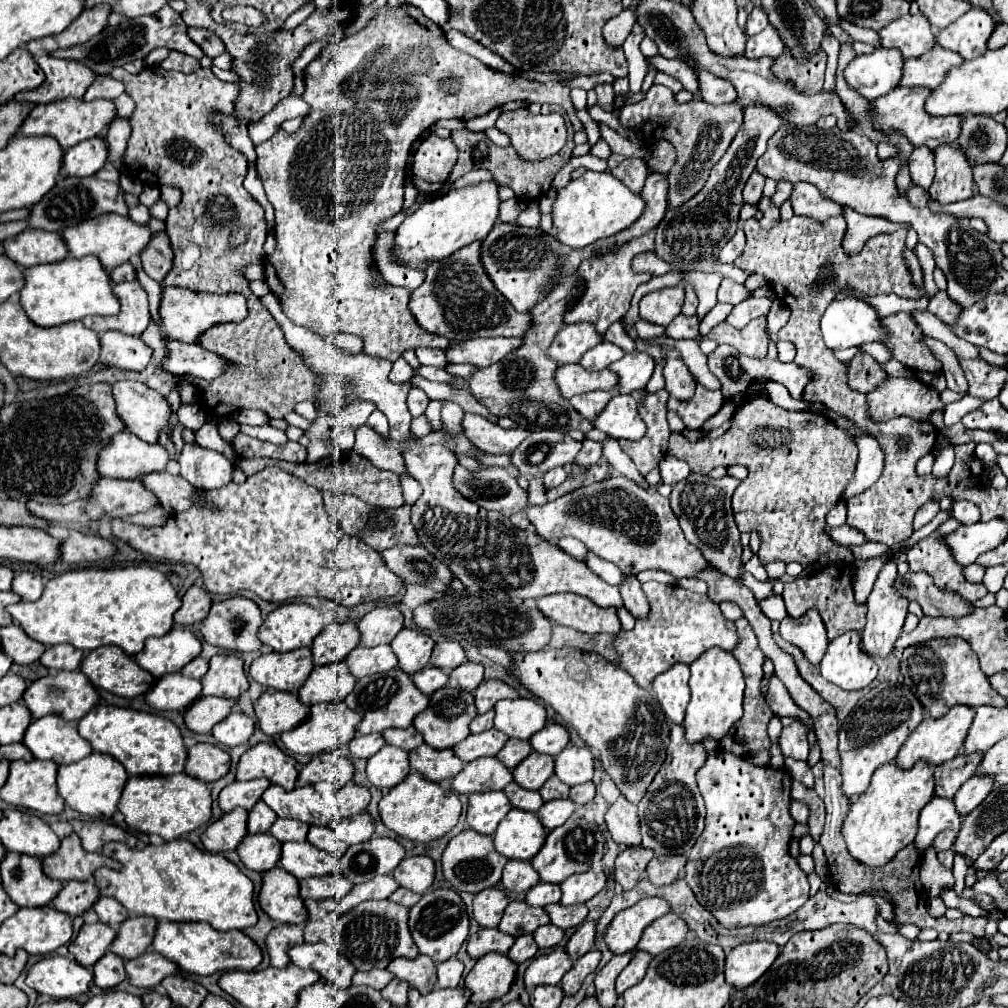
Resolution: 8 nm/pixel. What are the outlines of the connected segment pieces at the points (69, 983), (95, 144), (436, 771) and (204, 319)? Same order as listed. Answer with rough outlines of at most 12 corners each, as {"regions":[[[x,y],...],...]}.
{"regions":[[[64,956],[30,966],[26,984],[38,994],[84,994],[92,970]],[[104,136],[66,150],[64,176],[92,176],[106,166]],[[422,744],[410,768],[432,782],[454,778],[464,762],[452,750]],[[164,288],[162,332],[198,344],[218,322],[248,316],[242,294]]]}

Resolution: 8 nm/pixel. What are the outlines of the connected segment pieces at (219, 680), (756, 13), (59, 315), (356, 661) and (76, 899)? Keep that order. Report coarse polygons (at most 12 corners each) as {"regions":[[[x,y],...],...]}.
{"regions":[[[218,654],[202,696],[238,700],[248,690],[242,658]],[[760,6],[748,14],[746,34],[758,34],[768,26],[768,16]],[[98,256],[26,270],[20,304],[38,326],[120,312]],[[388,644],[356,646],[346,656],[354,678],[386,672],[398,664]],[[70,880],[52,900],[54,908],[78,916],[92,908],[92,880]]]}

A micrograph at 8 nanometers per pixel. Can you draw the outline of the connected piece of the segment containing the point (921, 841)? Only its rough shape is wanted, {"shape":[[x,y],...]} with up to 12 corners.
{"shape":[[934,796],[920,812],[914,844],[926,850],[944,830],[960,830],[952,798]]}

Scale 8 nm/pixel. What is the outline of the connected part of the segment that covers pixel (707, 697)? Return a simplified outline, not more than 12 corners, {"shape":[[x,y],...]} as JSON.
{"shape":[[722,648],[690,664],[686,740],[720,740],[742,716],[740,664]]}

